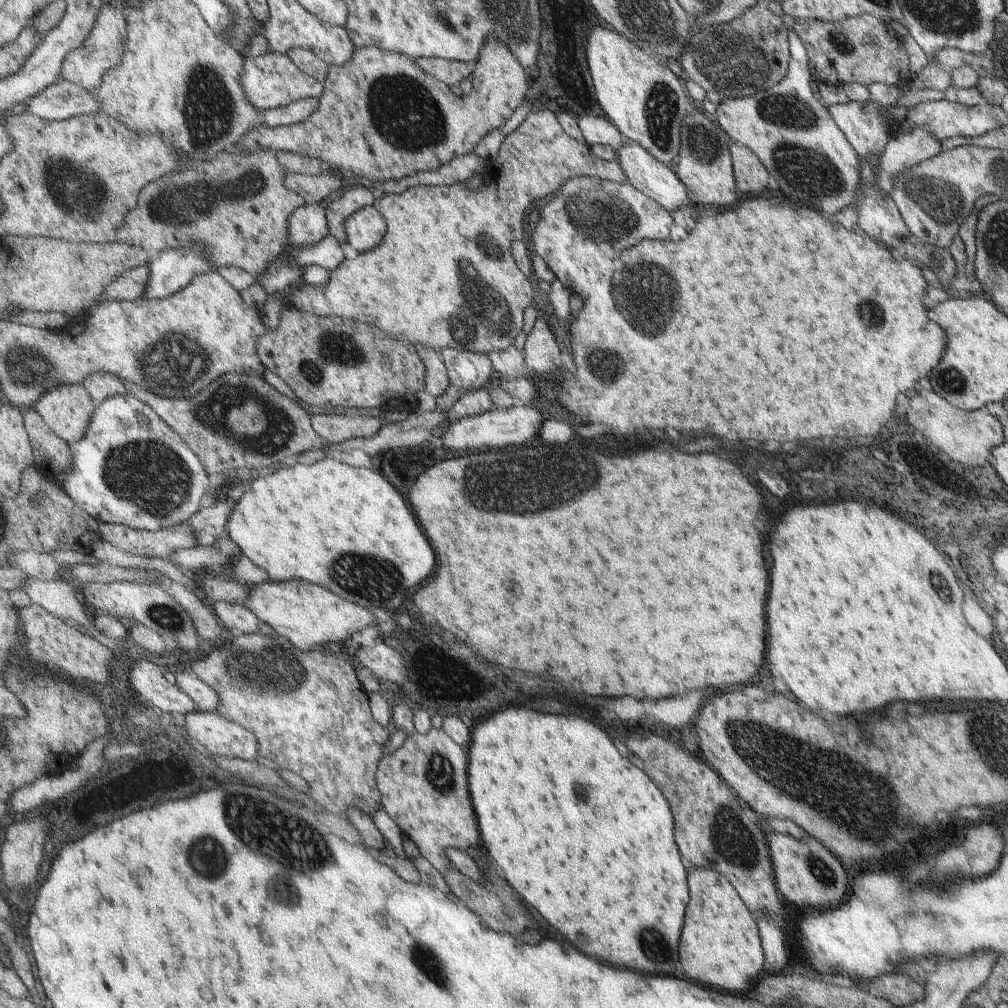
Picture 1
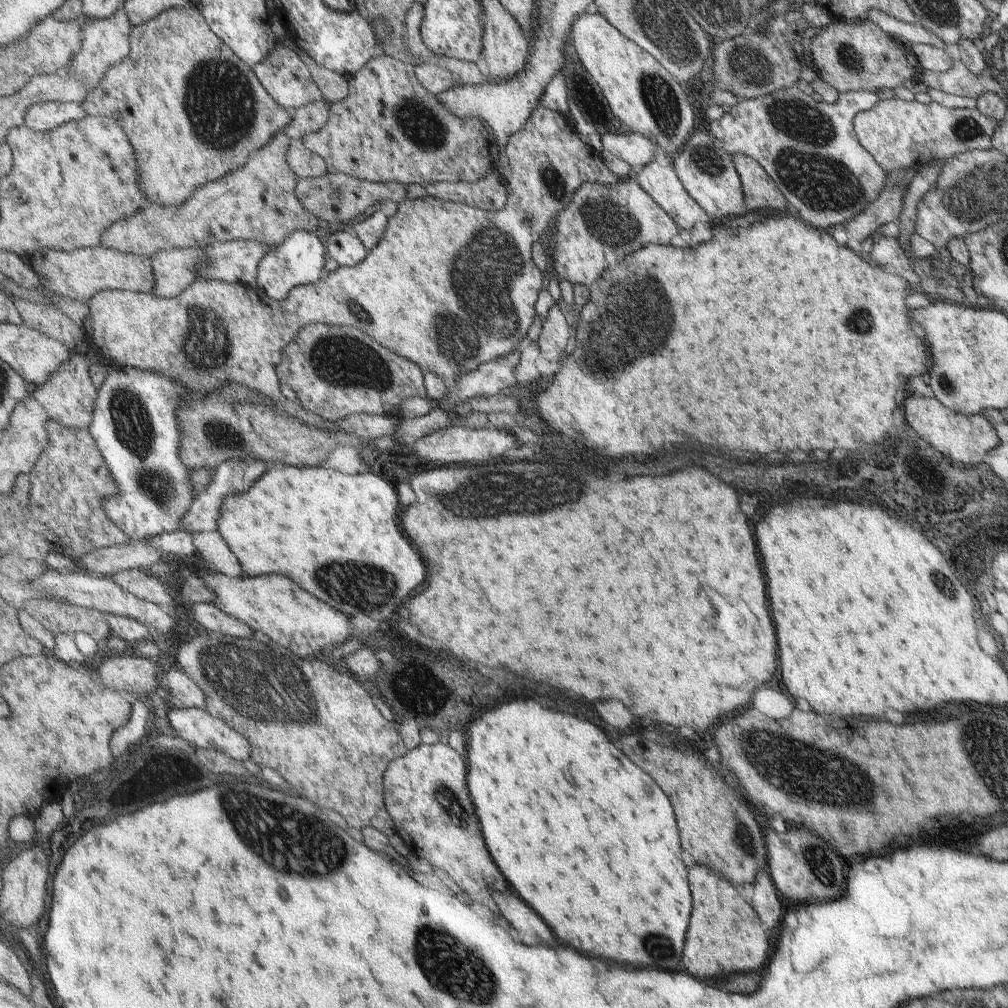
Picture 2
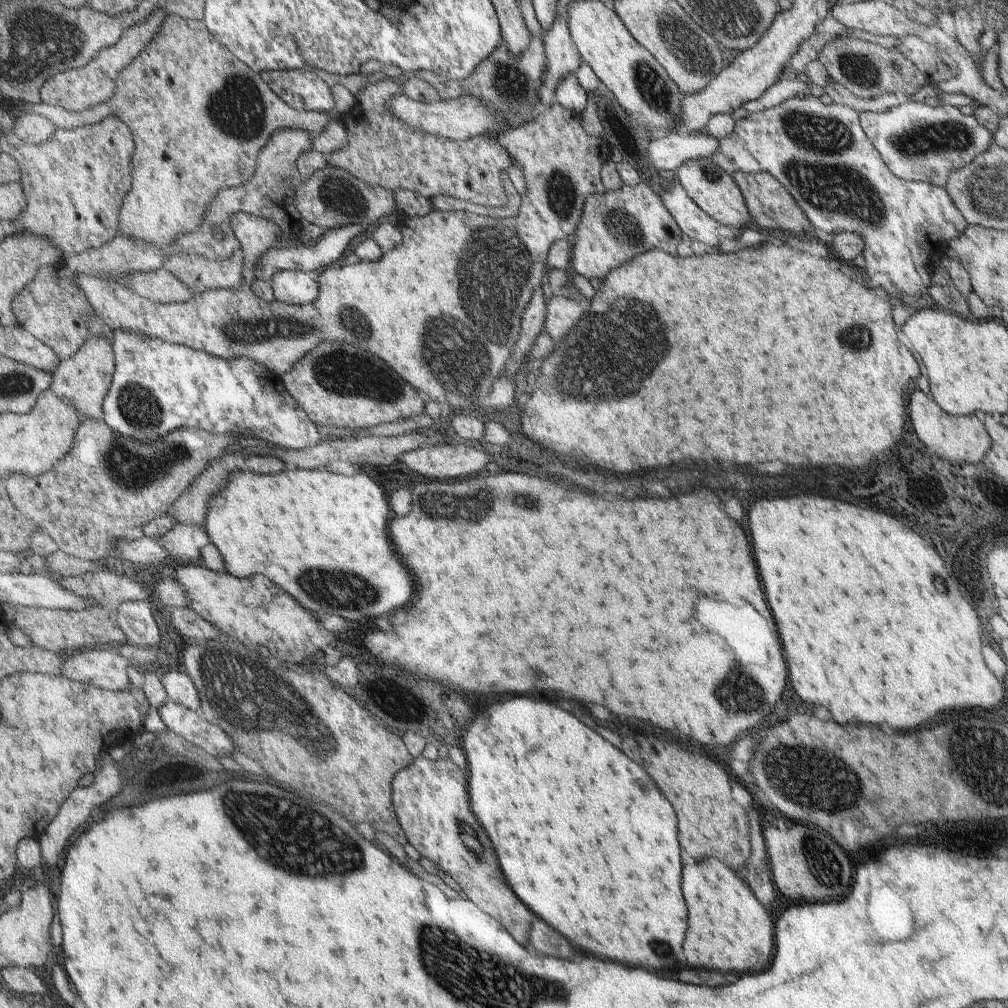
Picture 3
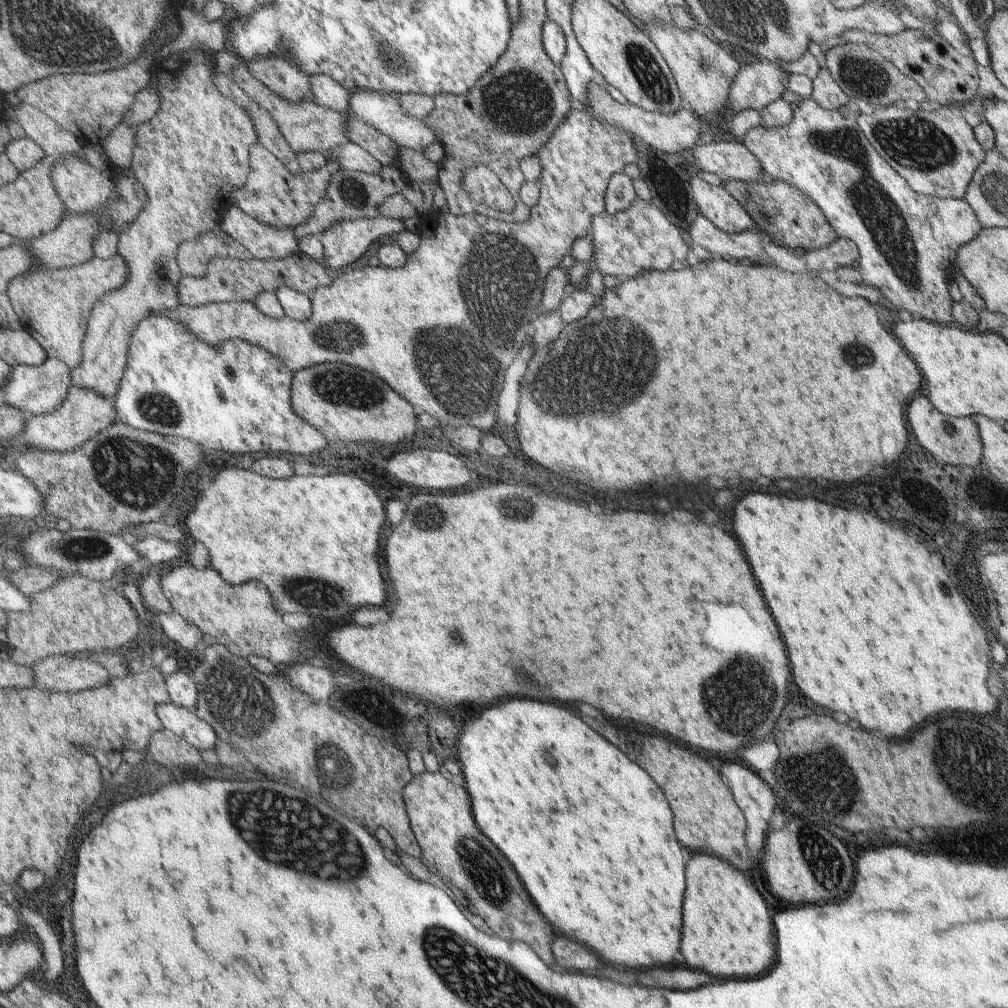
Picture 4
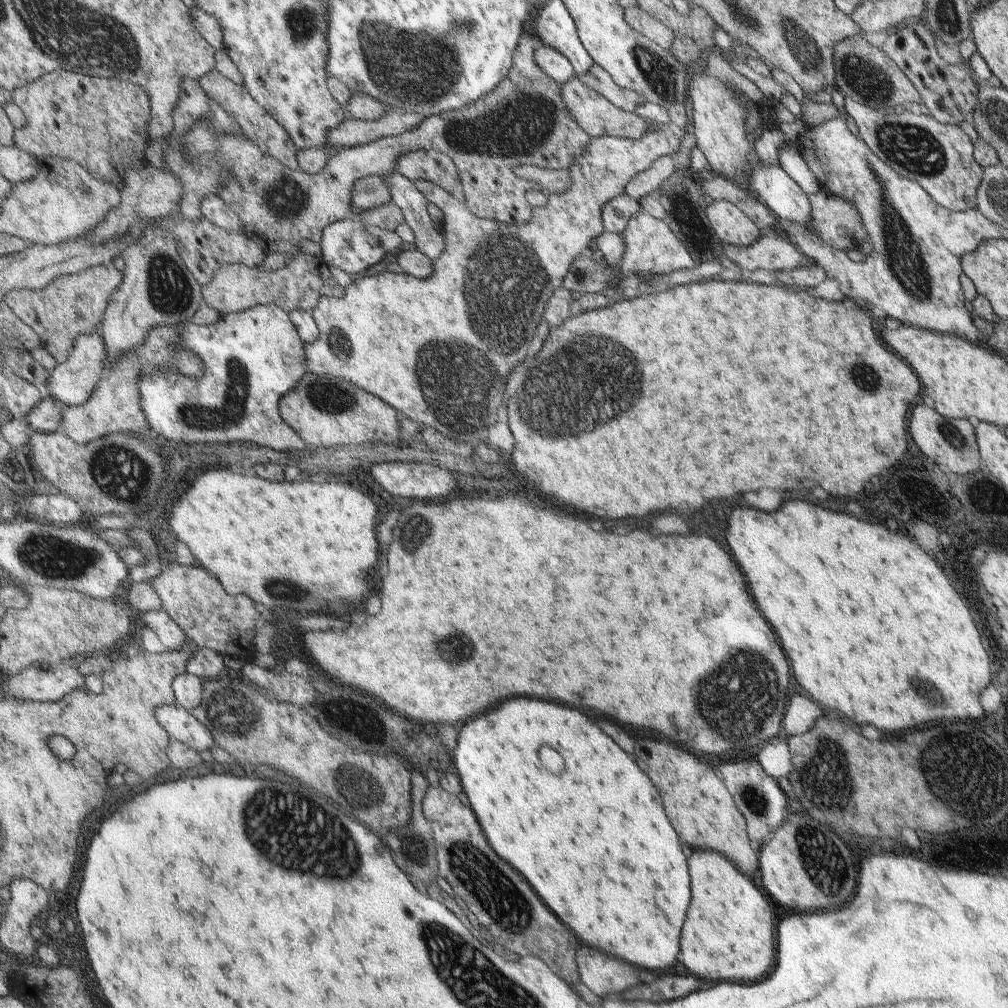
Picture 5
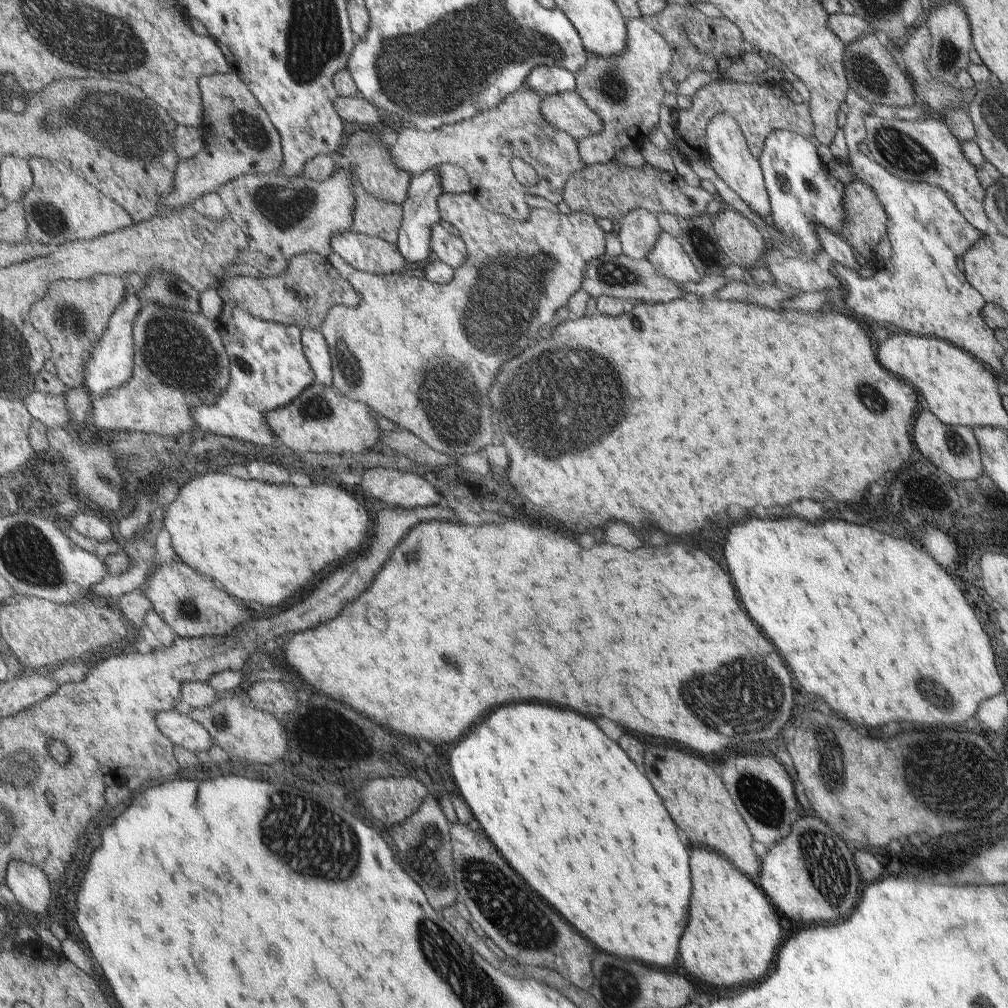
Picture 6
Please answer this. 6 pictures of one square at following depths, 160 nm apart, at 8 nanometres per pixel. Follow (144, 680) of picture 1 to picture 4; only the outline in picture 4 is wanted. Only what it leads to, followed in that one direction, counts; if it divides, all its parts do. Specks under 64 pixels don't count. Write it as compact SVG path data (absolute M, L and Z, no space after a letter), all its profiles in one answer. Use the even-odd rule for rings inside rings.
M53 655L35 664L35 676L39 686L53 692L81 692L85 688L102 687L111 681L109 672L83 656Z

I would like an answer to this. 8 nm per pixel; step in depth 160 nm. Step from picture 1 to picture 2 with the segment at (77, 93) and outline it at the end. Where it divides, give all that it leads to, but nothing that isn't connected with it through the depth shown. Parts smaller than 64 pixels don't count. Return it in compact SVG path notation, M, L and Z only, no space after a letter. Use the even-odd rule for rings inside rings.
M64 101L35 104L26 112L25 122L30 130L45 132L85 118L87 112L75 103Z

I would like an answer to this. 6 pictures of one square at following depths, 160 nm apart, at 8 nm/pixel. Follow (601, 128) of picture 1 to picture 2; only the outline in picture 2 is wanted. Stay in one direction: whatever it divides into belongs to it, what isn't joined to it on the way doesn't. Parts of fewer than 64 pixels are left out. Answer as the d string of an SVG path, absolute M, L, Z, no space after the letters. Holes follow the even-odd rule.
M631 131L627 132L627 134L609 134L609 132L607 132L607 134L600 135L600 141L603 151L607 151L609 154L626 162L631 166L633 173L637 172L641 166L649 164L651 160L657 160L653 158L653 154L655 154L655 144L653 144L651 140L647 140L647 138L643 138L643 136L637 134L637 132Z

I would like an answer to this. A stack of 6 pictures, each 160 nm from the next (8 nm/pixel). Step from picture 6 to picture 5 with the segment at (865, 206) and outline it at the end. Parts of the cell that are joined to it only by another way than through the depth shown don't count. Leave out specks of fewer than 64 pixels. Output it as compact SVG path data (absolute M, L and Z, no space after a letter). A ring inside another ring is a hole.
M823 191L807 194L807 200L811 206L811 226L799 228L803 236L844 253L850 249L857 249L859 244L867 241L861 218L859 218L859 214L851 202L847 202L839 196L826 194Z

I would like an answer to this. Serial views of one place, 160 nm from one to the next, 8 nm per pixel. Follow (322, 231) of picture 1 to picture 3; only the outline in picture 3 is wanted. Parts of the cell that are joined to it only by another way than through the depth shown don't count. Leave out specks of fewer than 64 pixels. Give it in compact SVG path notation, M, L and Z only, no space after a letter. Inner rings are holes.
M285 269L275 273L272 280L277 301L288 305L308 305L318 299L319 274Z

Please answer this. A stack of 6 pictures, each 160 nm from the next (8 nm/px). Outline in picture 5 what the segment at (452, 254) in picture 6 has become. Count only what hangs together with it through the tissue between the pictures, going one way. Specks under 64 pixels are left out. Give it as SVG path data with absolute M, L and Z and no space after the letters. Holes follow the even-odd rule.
M397 172L385 174L383 178L389 184L392 200L401 210L404 222L414 235L412 248L429 259L437 258L443 250L444 236L441 227L429 218L425 198L411 181Z

